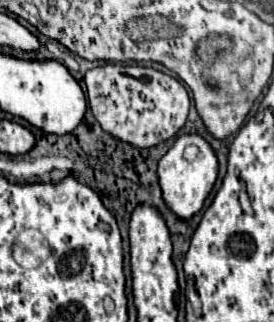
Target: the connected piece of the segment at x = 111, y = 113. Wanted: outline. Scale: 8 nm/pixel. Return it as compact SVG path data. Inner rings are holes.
M109 63L93 67L85 75L89 107L103 127L113 137L135 147L153 147L177 135L189 115L187 89L171 75L141 65Z

